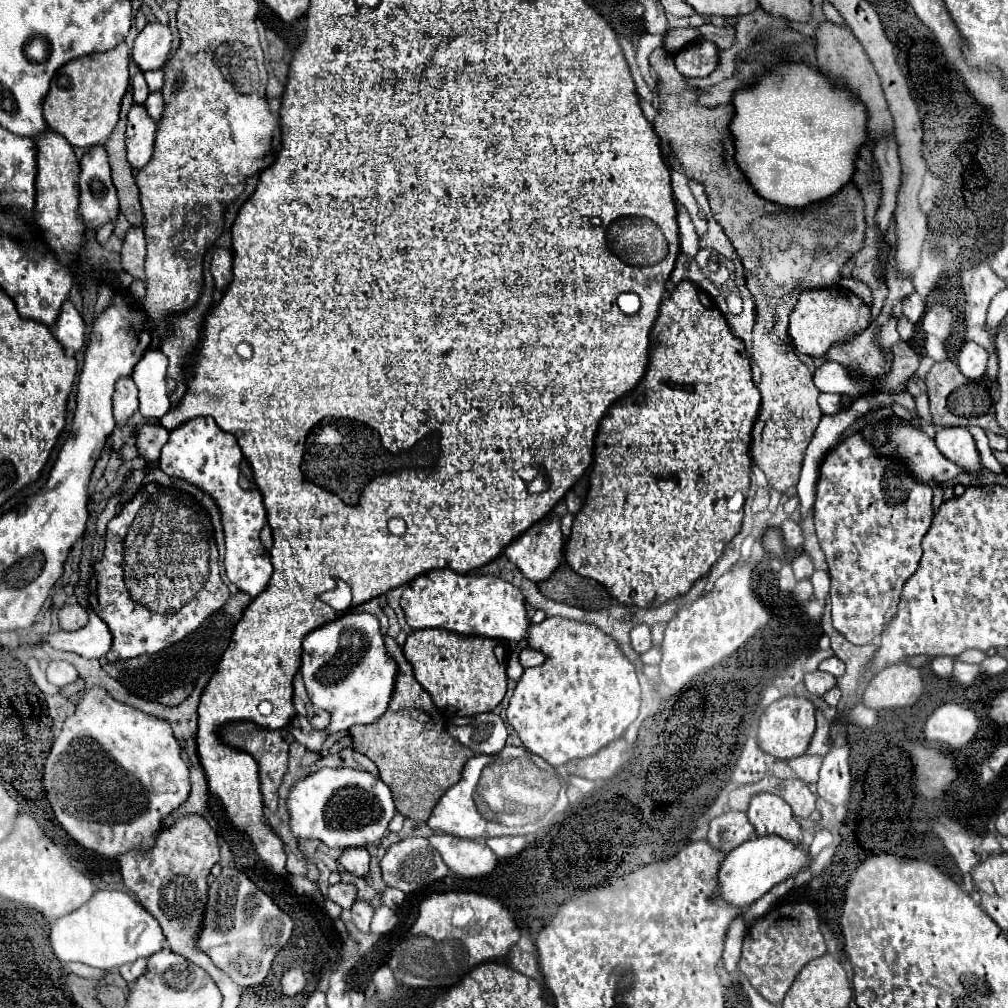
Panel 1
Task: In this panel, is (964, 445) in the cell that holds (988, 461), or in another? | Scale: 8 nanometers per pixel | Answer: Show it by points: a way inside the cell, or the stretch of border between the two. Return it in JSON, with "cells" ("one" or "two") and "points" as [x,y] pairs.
{"cells":"two","points":[[968,428],[969,433],[971,433],[973,439],[975,440],[975,445],[977,451],[979,452],[980,464],[982,466]]}

